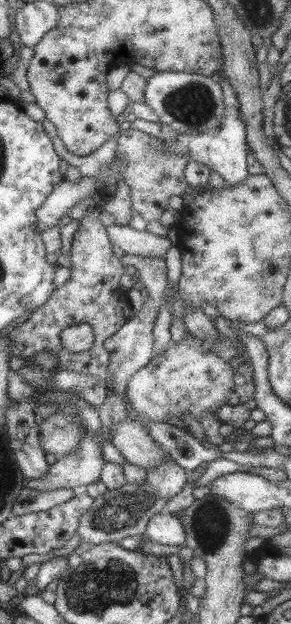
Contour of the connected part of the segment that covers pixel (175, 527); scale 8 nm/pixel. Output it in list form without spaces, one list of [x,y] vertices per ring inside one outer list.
[[[162,511],[153,515],[148,522],[145,536],[162,545],[183,545],[186,543],[186,534],[182,520],[175,514]]]

